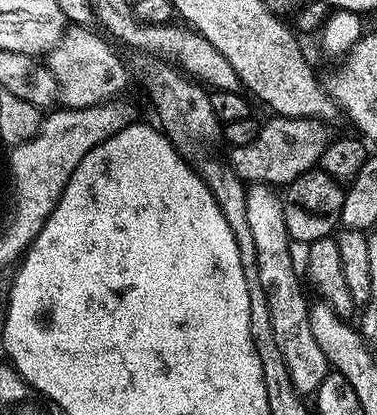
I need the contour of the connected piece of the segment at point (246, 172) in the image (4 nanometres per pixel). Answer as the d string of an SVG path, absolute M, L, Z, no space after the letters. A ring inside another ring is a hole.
M271 117L271 122L261 123L256 140L247 146L235 146L229 151L231 167L242 177L243 182L253 184L265 182L275 188L289 186L296 176L315 169L322 161L322 153L332 140L332 133L320 118Z

